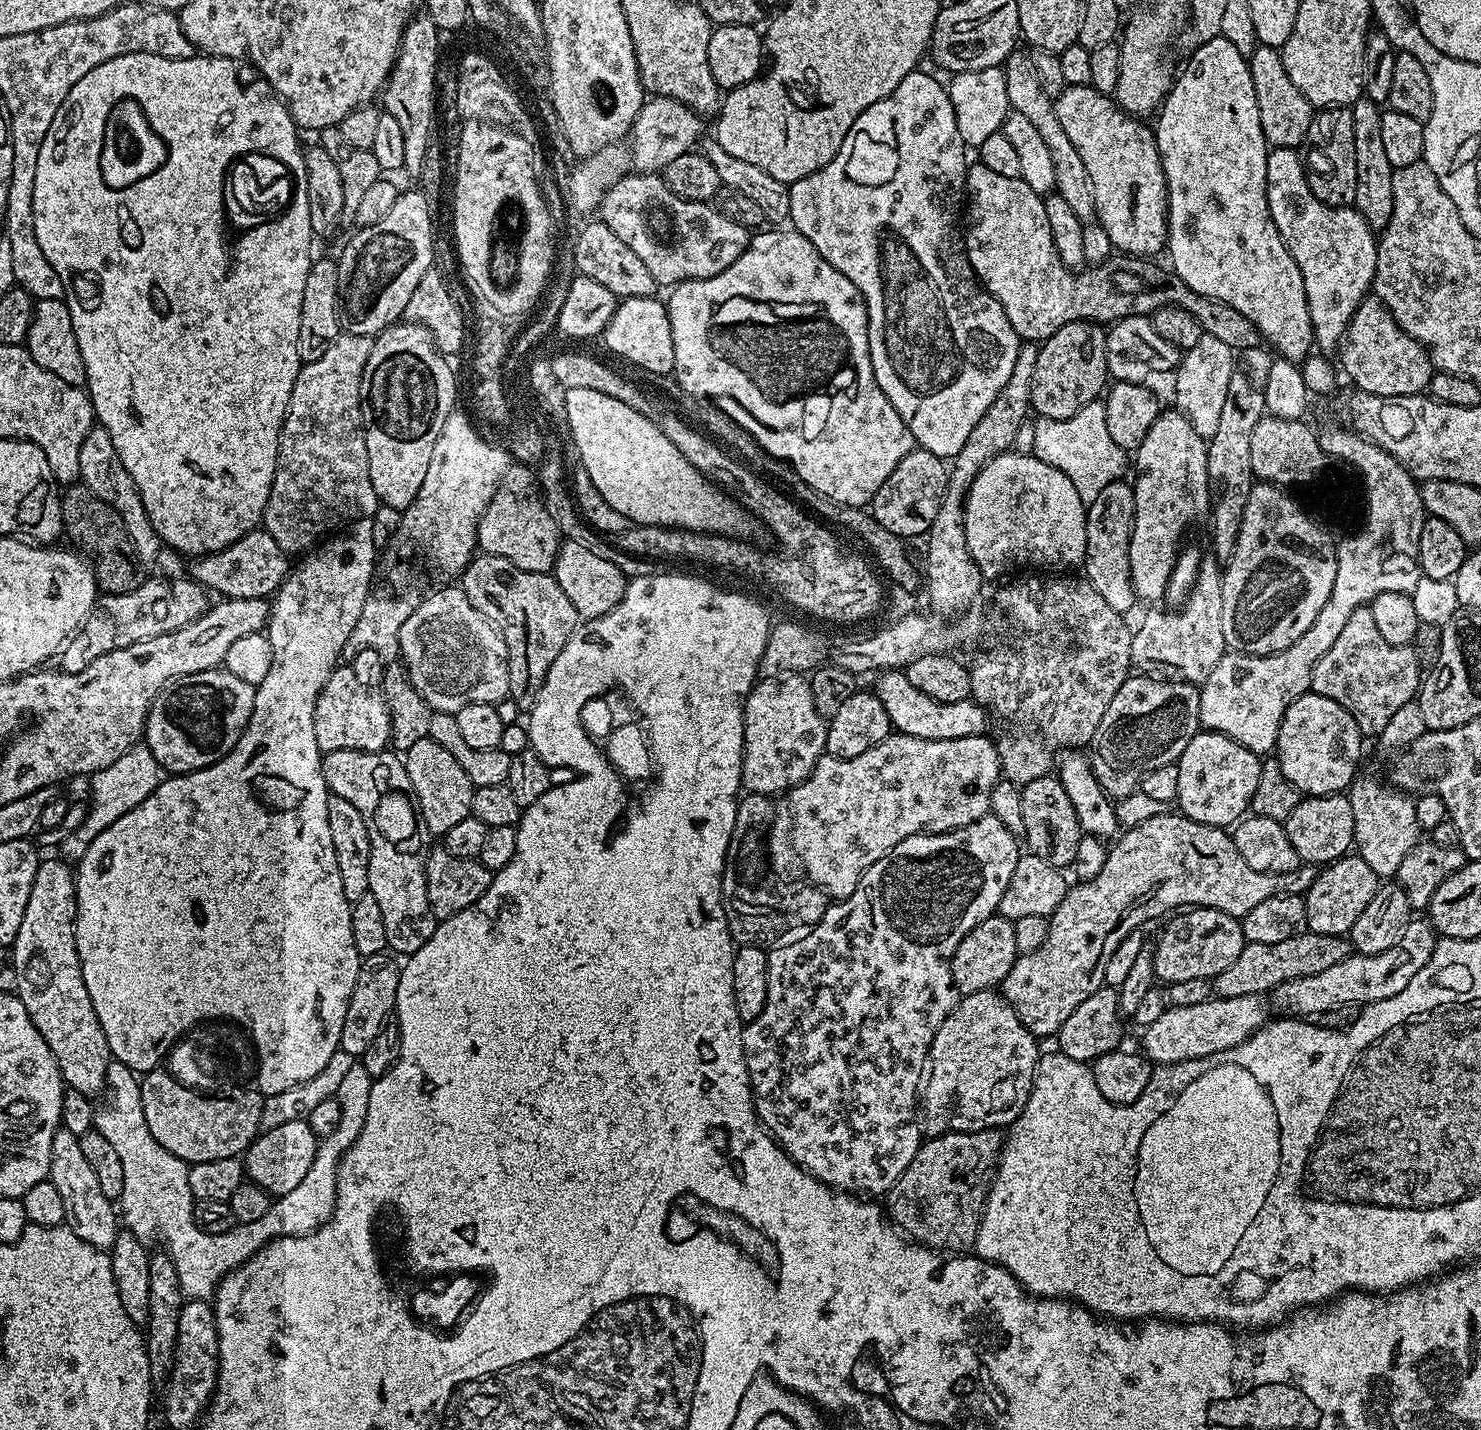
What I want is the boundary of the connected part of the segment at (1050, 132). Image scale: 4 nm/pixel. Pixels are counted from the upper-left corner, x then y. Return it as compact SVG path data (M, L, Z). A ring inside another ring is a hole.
M1020 50L1013 52L1002 65L1009 109L1023 114L1034 125L1034 130L1038 130L1042 142L1046 142L1046 150L1050 150L1050 162L1054 162L1055 195L1062 197L1070 206L1070 210L1078 214L1080 220L1095 221L1094 190L1090 186L1090 174L1086 174L1086 162L1082 162L1078 150L1074 150L1074 145L1070 143L1066 130L1062 130L1062 122L1058 122L1053 97L1048 96L1046 90L1042 90L1042 86L1038 86L1038 78L1032 70L1031 59L1027 55L1023 56L1022 52Z

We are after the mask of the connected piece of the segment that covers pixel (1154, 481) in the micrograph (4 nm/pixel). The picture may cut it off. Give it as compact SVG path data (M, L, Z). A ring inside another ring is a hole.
M1178 410L1161 411L1160 416L1154 422L1154 426L1150 426L1150 430L1146 434L1146 438L1142 438L1142 442L1134 449L1136 456L1136 480L1134 479L1134 526L1130 534L1130 578L1132 579L1132 589L1136 591L1137 597L1141 601L1152 600L1148 602L1160 602L1164 599L1164 591L1166 590L1166 582L1170 578L1170 570L1174 570L1174 562L1176 554L1182 547L1182 541L1185 539L1184 531L1199 518L1200 515L1207 513L1210 508L1210 496L1208 500L1208 484L1210 485L1210 477L1208 474L1208 445L1206 440L1198 434L1198 430L1194 430L1194 426L1190 426L1190 422Z

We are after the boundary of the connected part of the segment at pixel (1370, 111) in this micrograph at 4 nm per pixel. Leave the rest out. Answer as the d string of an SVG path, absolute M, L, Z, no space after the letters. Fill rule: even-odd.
M1367 98L1354 101L1350 107L1354 118L1354 163L1358 166L1358 194L1354 207L1373 230L1382 230L1390 222L1394 210L1394 169L1386 159L1382 143L1382 108Z

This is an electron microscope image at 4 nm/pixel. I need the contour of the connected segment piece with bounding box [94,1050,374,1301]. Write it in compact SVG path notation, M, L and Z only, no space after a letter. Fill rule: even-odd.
M337 1050L330 1054L330 1062L326 1062L326 1066L322 1066L322 1070L318 1070L318 1074L310 1078L310 1082L290 1086L290 1090L282 1090L282 1094L264 1096L261 1129L273 1128L284 1120L303 1120L308 1117L310 1110L314 1110L314 1106L333 1097L339 1102L339 1126L332 1134L321 1137L309 1173L294 1186L294 1190L273 1199L265 1215L250 1222L248 1236L232 1234L224 1238L210 1238L202 1236L195 1226L192 1213L194 1201L192 1192L188 1189L189 1165L182 1158L174 1158L170 1150L158 1146L158 1142L154 1142L154 1134L150 1134L144 1124L137 1073L124 1064L109 1063L106 1099L96 1108L94 1128L114 1145L114 1151L122 1162L124 1185L118 1204L122 1209L123 1225L127 1231L141 1238L149 1238L148 1236L155 1234L156 1228L160 1228L164 1235L164 1244L168 1247L165 1248L167 1255L174 1262L180 1289L184 1291L185 1297L211 1301L220 1281L229 1272L251 1260L253 1254L269 1241L282 1236L304 1236L320 1228L332 1217L333 1210L336 1209L337 1166L365 1125L373 1079L361 1061L354 1061L350 1054ZM108 1098L114 1098L114 1116L112 1101Z

